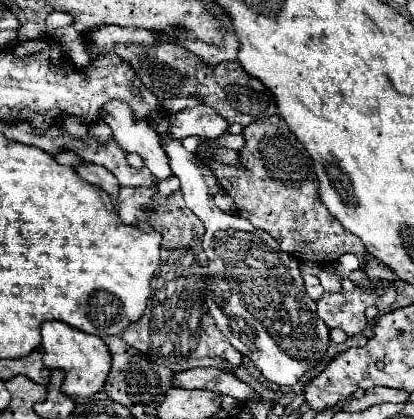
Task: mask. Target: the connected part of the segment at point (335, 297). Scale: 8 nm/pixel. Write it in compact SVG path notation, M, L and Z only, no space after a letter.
M365 291L323 293L317 301L317 315L327 327L339 327L347 335L357 335L365 329L365 309L375 305L375 301L377 297Z

